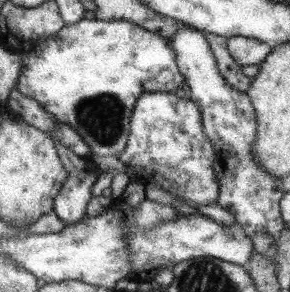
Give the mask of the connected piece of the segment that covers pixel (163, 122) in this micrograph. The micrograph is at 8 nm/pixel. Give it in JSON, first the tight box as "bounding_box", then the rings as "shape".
{"bounding_box":[117,92,220,205],"shape":[[[144,92],[136,100],[129,124],[126,148],[117,155],[126,166],[137,170],[145,182],[156,182],[176,199],[194,205],[216,205],[220,183],[216,176],[216,149],[205,135],[200,108],[189,97],[179,97],[175,92]]]}

